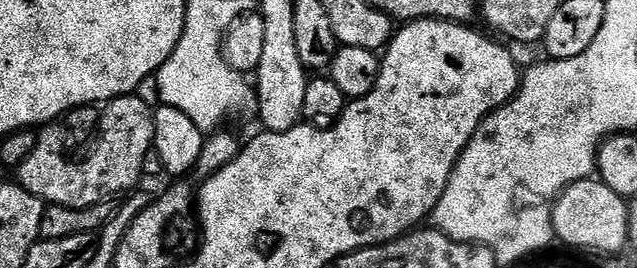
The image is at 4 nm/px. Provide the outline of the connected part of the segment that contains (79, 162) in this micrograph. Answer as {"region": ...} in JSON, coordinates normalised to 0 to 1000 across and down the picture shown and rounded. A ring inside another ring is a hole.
{"region":[[[204,351],[188,369],[174,369],[159,399],[140,392],[110,414],[88,455],[61,478],[49,571],[38,590],[28,631],[30,694],[39,698],[53,735],[83,772],[140,772],[174,746],[174,728],[187,713],[206,716],[214,698],[212,683],[226,653],[226,590],[240,560],[240,418],[234,388],[224,384],[212,351]]]}

